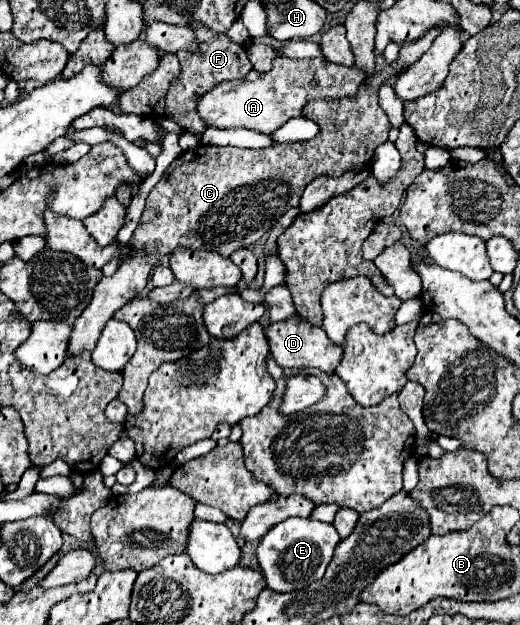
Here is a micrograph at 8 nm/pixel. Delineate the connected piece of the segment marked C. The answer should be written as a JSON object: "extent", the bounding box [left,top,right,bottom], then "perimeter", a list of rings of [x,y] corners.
{"extent":[68,28,442,356],"perimeter":[[[432,28],[422,40],[412,40],[402,46],[398,58],[382,72],[374,72],[372,78],[364,80],[354,98],[308,102],[302,116],[316,120],[320,126],[320,134],[310,142],[274,144],[262,150],[202,144],[196,150],[182,152],[152,188],[140,224],[130,240],[130,256],[120,262],[112,276],[100,280],[94,288],[92,302],[76,318],[68,352],[74,356],[94,350],[102,326],[118,308],[144,290],[150,270],[162,256],[184,246],[190,250],[216,250],[220,256],[228,258],[232,252],[258,242],[284,212],[296,208],[304,188],[314,178],[320,174],[340,176],[354,166],[366,164],[372,158],[374,148],[388,140],[386,130],[390,130],[390,122],[378,104],[378,88],[388,78],[402,74],[406,66],[418,62],[440,32],[442,28]]]}

